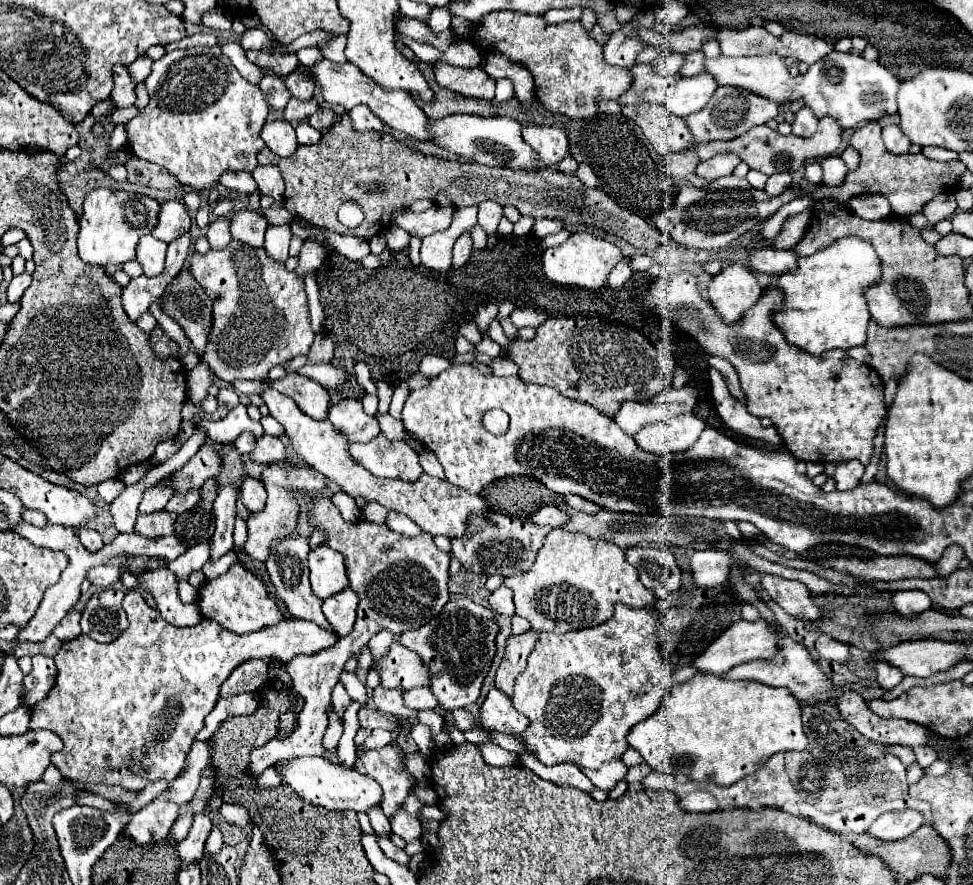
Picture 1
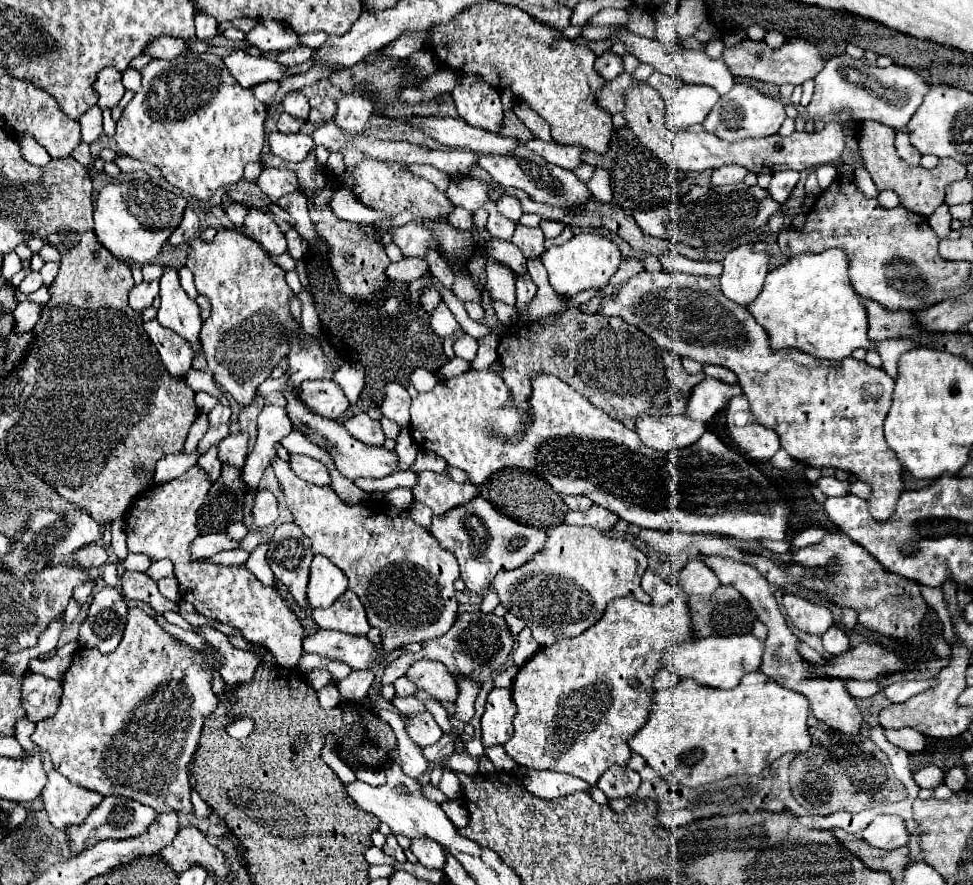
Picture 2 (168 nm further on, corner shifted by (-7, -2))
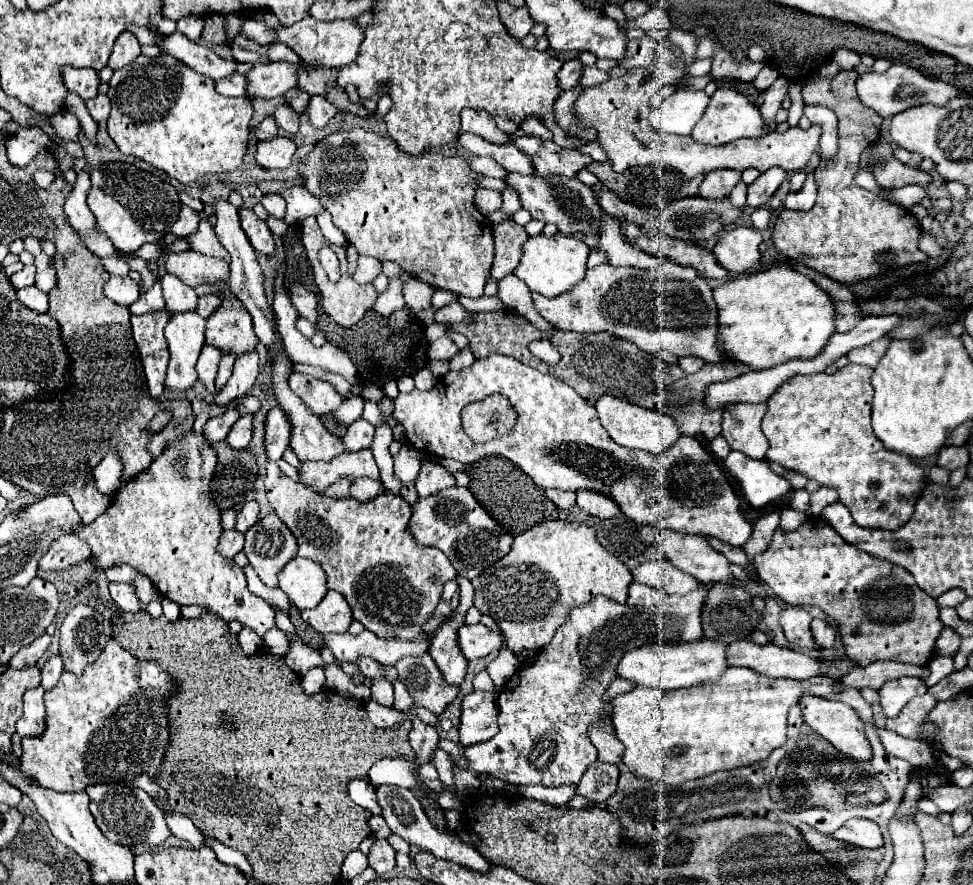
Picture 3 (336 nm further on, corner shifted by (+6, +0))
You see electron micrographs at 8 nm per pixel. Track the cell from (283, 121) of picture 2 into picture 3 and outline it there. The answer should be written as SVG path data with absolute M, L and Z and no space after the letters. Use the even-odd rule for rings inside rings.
M268 115L268 117L266 117L266 119L256 127L254 135L256 135L256 139L260 139L260 141L274 139L274 137L278 135L278 125L276 125L274 117L272 117L272 115Z

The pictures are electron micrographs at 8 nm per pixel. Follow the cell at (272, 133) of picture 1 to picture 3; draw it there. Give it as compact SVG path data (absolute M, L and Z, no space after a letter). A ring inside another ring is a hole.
M274 137L272 141L260 141L256 147L256 161L266 169L286 169L296 153L292 137Z

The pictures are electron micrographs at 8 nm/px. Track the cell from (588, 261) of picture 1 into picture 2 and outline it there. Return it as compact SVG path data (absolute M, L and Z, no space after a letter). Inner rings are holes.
M579 233L565 245L547 249L539 259L549 273L549 283L553 285L553 289L559 295L575 295L587 289L603 289L609 283L611 275L619 269L621 253L617 245L603 235Z

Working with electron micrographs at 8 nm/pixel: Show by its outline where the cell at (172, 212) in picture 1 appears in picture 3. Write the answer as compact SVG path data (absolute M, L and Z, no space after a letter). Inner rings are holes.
M182 207L182 211L180 211L180 217L178 217L178 221L174 223L174 227L172 227L172 233L174 235L190 235L190 233L194 233L196 231L196 227L198 227L198 213L194 211L194 209L190 209L190 207Z

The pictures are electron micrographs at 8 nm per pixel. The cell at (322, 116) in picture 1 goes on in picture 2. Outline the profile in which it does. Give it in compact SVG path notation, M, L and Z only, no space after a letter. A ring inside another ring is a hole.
M313 95L309 97L309 105L311 105L311 113L309 113L309 121L311 123L325 123L325 121L331 121L337 107L335 107L335 101L329 99L329 97L319 97L319 95Z

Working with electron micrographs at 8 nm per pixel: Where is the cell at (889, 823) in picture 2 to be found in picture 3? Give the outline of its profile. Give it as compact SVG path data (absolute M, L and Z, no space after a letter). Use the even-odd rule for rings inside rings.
M852 819L850 821L850 843L856 847L876 849L884 845L880 827L872 819Z

